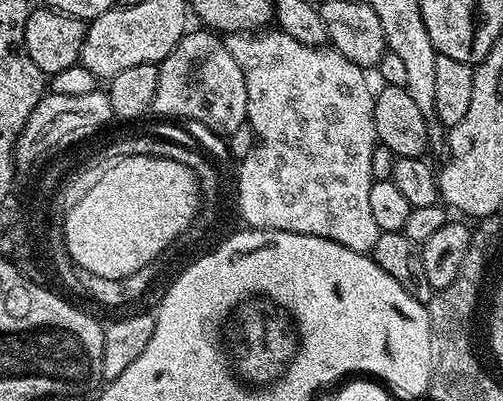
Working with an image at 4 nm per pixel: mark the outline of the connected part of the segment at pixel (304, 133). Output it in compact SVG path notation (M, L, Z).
M278 28L230 34L224 38L224 46L234 56L238 68L242 68L242 76L246 80L246 96L248 97L247 125L252 127L258 143L239 163L240 179L236 182L236 202L240 205L241 216L244 217L243 225L253 230L281 230L306 236L318 236L342 244L359 254L371 255L374 244L379 240L381 233L378 224L374 224L374 215L370 213L370 188L373 184L371 156L374 155L378 139L374 128L374 90L373 87L368 87L369 75L361 66L346 60L346 56L342 56L327 45L298 44L298 40L294 40L294 36L286 36Z

